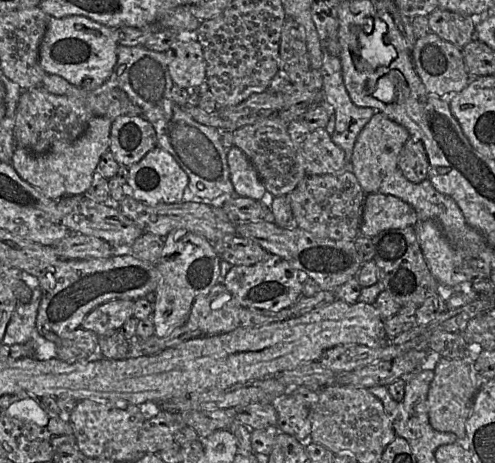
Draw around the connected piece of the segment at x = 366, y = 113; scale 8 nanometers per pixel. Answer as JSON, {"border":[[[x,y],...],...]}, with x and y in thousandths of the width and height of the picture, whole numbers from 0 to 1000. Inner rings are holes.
{"border":[[[655,97],[646,153],[653,168],[655,227],[663,235],[665,257],[667,251],[677,251],[669,300],[695,326],[707,363],[719,300],[760,240],[745,231],[723,231],[709,218],[693,177],[687,123],[671,119]]]}

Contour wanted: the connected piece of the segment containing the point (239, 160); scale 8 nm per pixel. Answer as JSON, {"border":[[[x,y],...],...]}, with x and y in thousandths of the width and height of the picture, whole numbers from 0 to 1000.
{"border":[[[471,315],[461,324],[459,352],[467,395],[483,423],[537,434],[539,410],[519,367],[483,320]]]}

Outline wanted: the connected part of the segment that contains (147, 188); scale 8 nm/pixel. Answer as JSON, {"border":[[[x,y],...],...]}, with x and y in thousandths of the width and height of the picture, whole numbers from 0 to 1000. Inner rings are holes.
{"border":[[[317,315],[267,359],[259,400],[267,430],[301,443],[349,441],[370,434],[380,380],[341,328]]]}

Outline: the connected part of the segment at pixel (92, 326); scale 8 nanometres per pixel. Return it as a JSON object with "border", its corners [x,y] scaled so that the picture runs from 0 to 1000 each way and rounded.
{"border":[[[224,648],[182,672],[164,708],[208,724],[240,715],[257,689],[269,683],[273,648]]]}

